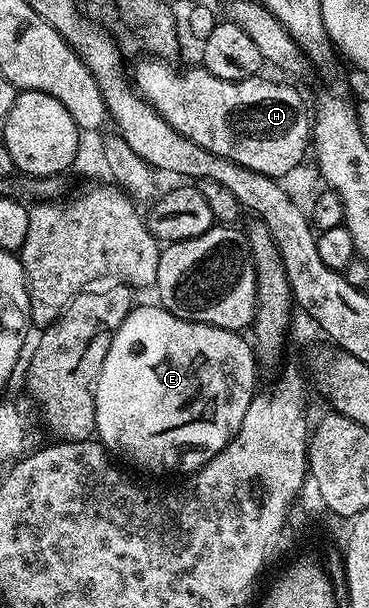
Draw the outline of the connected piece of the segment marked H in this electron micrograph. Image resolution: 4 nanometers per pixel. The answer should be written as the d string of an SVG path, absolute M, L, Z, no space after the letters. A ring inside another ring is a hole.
M156 56L142 57L142 62L137 67L132 67L131 82L138 94L141 95L145 101L149 102L155 108L155 112L159 112L159 116L163 116L163 120L167 120L167 124L171 128L191 140L195 144L202 146L204 150L209 150L212 154L223 156L227 160L231 160L235 164L239 164L243 168L251 168L255 172L265 174L268 178L280 179L281 176L290 172L296 166L302 165L306 161L307 151L311 146L311 118L307 113L305 115L305 102L301 99L301 94L293 86L284 86L281 82L272 82L266 76L258 76L255 78L245 78L241 82L232 82L231 80L219 80L219 76L211 76L211 72L207 72L204 68L196 68L197 70L181 70L177 71L173 64L162 60Z

